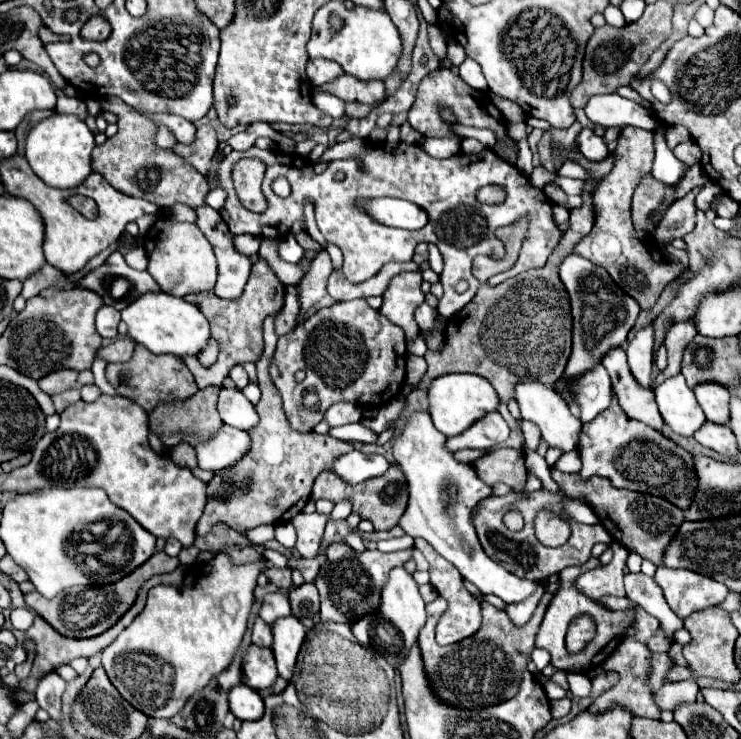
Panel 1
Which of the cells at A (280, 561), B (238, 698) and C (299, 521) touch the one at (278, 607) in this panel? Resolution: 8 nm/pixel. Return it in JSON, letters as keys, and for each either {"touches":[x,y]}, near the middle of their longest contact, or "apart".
{"A":"apart","B":"apart","C":"apart"}

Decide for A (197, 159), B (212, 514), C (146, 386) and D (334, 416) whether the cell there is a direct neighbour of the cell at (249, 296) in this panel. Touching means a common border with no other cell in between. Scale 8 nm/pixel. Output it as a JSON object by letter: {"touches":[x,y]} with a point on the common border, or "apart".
{"A":"apart","B":{"touches":[263,334]},"C":{"touches":[190,372]},"D":"apart"}

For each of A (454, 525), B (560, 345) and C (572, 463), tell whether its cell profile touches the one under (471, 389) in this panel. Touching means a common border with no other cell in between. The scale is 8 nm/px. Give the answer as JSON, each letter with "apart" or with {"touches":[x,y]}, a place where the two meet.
{"A":{"touches":[436,427]},"B":{"touches":[470,373]},"C":"apart"}

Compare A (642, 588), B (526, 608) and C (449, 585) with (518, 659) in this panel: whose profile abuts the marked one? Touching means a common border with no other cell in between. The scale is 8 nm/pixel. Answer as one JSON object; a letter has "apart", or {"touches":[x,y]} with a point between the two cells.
{"A":"apart","B":{"touches":[530,616]},"C":{"touches":[440,618]}}

